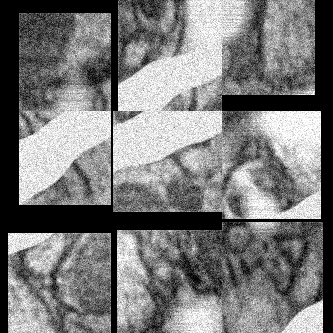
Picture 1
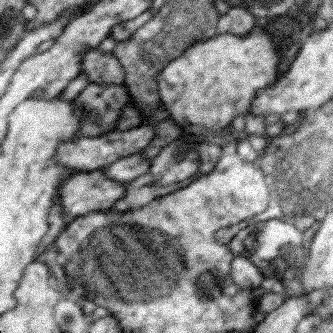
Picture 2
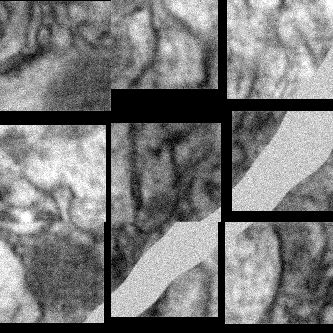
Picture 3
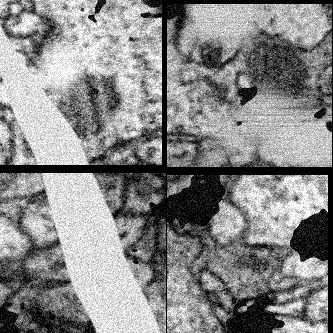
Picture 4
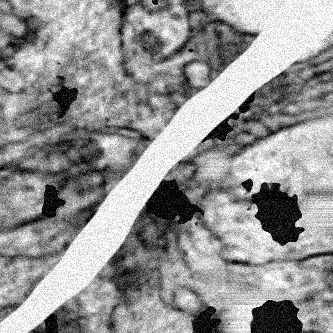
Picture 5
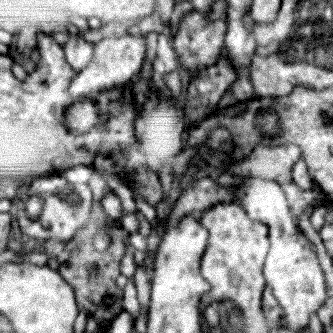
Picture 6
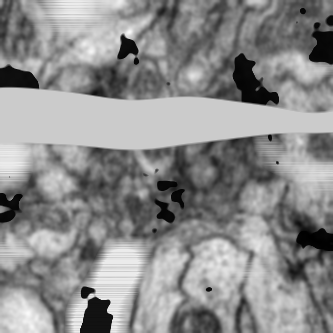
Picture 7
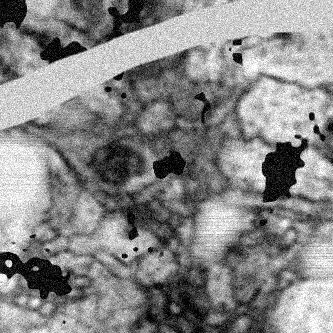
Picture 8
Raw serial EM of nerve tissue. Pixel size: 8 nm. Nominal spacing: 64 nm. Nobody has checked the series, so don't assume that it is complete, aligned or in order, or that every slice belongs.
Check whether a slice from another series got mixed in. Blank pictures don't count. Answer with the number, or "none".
none

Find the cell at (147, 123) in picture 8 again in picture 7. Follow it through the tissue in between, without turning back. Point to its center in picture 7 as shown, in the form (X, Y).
(205, 176)

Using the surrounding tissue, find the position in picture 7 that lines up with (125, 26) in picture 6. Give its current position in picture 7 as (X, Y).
(119, 7)

